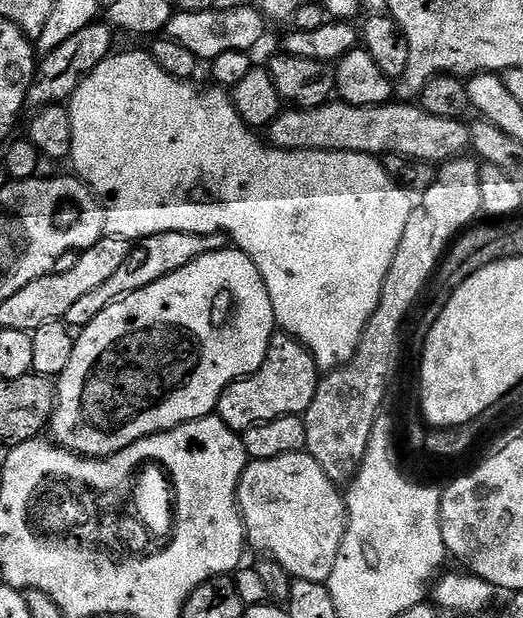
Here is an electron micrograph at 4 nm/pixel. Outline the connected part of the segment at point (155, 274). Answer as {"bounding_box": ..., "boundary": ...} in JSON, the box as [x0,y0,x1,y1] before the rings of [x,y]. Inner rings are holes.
{"bounding_box":[63,233,225,329],"boundary":[[[158,233],[145,239],[139,240],[131,248],[129,256],[123,262],[119,270],[115,272],[110,281],[106,281],[98,289],[87,293],[86,296],[79,298],[77,302],[64,315],[63,322],[67,323],[69,328],[82,329],[102,313],[111,303],[117,303],[119,299],[124,299],[130,293],[138,289],[146,289],[146,285],[154,285],[162,277],[190,265],[198,257],[202,257],[211,251],[225,250],[225,236],[219,235],[196,235],[195,233]]]}

